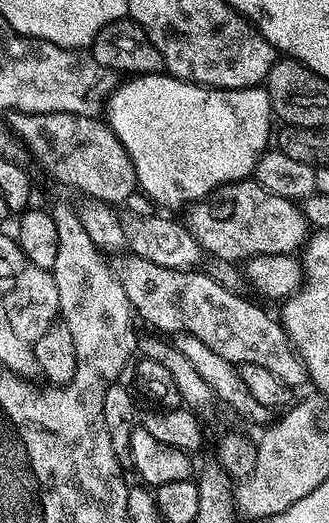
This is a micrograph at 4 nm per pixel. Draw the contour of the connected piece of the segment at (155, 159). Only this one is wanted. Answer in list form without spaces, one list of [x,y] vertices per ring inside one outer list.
[[[164,72],[160,73],[142,73],[140,75],[130,76],[128,79],[122,80],[125,81],[121,86],[118,87],[117,90],[114,91],[113,94],[109,97],[109,102],[105,105],[105,114],[103,114],[104,120],[107,122],[109,126],[109,130],[113,132],[114,135],[119,139],[119,143],[125,151],[129,158],[131,159],[131,163],[133,164],[133,170],[135,171],[135,175],[137,176],[137,189],[142,193],[146,193],[149,196],[149,200],[153,202],[154,206],[163,208],[165,211],[173,211],[169,209],[181,209],[184,210],[186,207],[201,201],[204,197],[208,197],[209,194],[215,192],[216,189],[220,188],[221,185],[230,185],[232,181],[244,181],[246,179],[252,178],[254,176],[257,161],[261,157],[261,154],[266,152],[270,148],[271,145],[271,129],[269,133],[269,121],[271,122],[271,118],[273,117],[273,109],[269,105],[269,90],[264,87],[254,87],[251,89],[214,89],[211,85],[199,85],[195,81],[181,81],[178,77],[172,75],[166,75]]]

